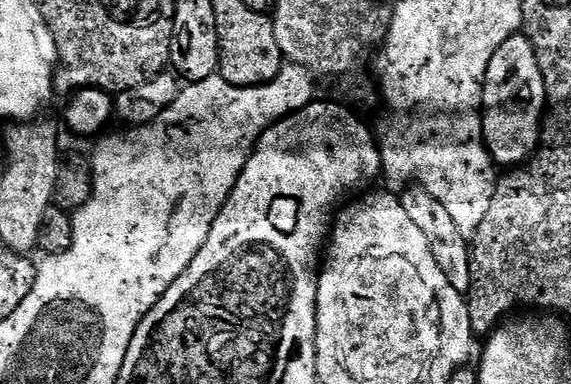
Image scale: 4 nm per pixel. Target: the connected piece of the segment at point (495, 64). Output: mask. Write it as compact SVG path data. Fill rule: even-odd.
M521 33L512 35L490 57L490 69L486 69L484 78L484 144L492 155L493 164L504 169L516 169L528 162L540 145L542 120L546 114L546 96L544 94L544 78L538 65L538 57L534 53L534 45L530 45L528 36Z

